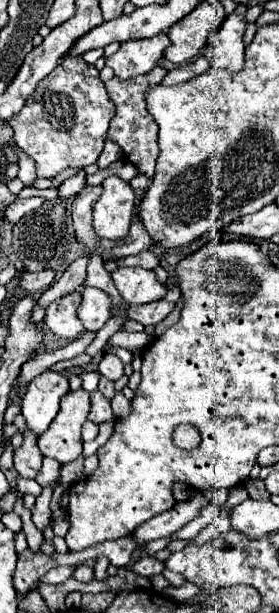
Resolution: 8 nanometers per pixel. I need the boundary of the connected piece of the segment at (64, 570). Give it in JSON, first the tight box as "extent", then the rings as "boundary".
{"extent":[32,566,77,590],"boundary":[[[61,566],[48,571],[34,586],[32,590],[36,590],[39,583],[51,583],[53,585],[63,583],[73,576],[73,571],[77,567]]]}

